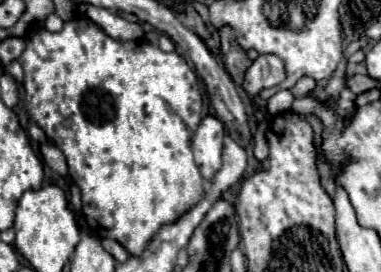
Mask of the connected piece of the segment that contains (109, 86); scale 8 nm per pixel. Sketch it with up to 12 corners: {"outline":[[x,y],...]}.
{"outline":[[31,32],[29,118],[139,256],[203,194],[181,54]]}

